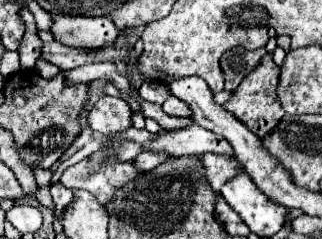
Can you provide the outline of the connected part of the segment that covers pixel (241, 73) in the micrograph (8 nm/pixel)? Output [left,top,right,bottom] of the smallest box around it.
[220,47,266,91]

